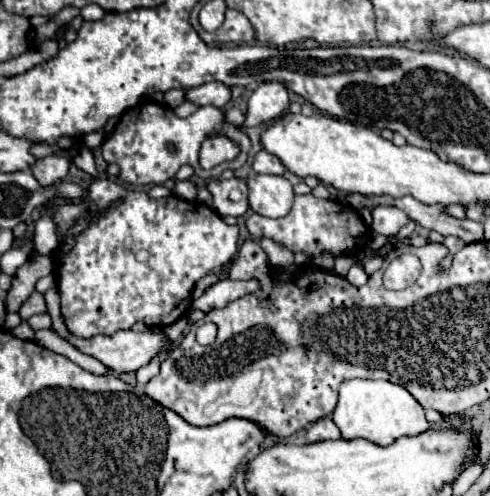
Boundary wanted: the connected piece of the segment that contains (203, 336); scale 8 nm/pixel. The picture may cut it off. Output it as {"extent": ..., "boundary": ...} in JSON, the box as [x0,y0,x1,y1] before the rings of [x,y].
{"extent":[196,323,217,346],"boundary":[[[205,323],[198,328],[196,333],[196,340],[199,344],[207,346],[215,341],[217,335],[217,327],[214,323]]]}

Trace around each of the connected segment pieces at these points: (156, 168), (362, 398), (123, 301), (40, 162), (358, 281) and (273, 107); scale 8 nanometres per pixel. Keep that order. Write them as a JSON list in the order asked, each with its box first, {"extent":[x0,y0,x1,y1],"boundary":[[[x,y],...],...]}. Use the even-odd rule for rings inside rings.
[{"extent":[102,104,250,186],"boundary":[[[166,104],[136,106],[136,108],[130,108],[122,114],[116,130],[102,144],[104,160],[108,164],[118,164],[118,168],[120,168],[118,180],[122,180],[124,184],[134,184],[134,186],[164,184],[164,182],[168,182],[176,176],[176,172],[180,170],[182,164],[190,164],[196,170],[198,178],[214,180],[214,178],[220,178],[220,174],[226,168],[230,168],[230,170],[240,168],[246,162],[248,150],[250,150],[248,136],[240,128],[236,128],[232,124],[226,124],[224,122],[224,112],[216,106],[200,106],[200,110],[196,110],[188,118],[178,118],[174,114],[174,110]],[[212,134],[226,136],[232,142],[236,142],[240,146],[240,154],[232,162],[224,162],[224,164],[220,164],[212,170],[202,170],[200,164],[198,164],[198,150],[200,150],[202,142]]]},{"extent":[332,380,430,446],"boundary":[[[344,380],[340,384],[340,398],[332,420],[340,428],[342,438],[366,438],[380,446],[388,446],[402,436],[416,436],[430,428],[424,408],[412,400],[412,394],[388,380]]]},{"extent":[54,180,238,338],"boundary":[[[96,180],[90,184],[88,200],[80,204],[64,204],[54,212],[60,236],[86,214],[92,214],[112,202],[122,200],[120,206],[110,208],[98,216],[88,230],[76,238],[76,246],[64,254],[58,272],[58,290],[62,296],[62,318],[66,328],[80,338],[92,338],[98,334],[112,336],[118,330],[128,330],[136,322],[144,322],[148,328],[164,328],[182,316],[186,316],[192,304],[192,290],[198,280],[208,274],[220,276],[234,260],[238,252],[238,226],[226,224],[216,212],[204,204],[194,204],[190,210],[188,202],[176,198],[176,208],[168,200],[152,200],[146,192],[132,192],[110,180]]]},{"extent":[32,156,70,186],"boundary":[[[44,156],[38,158],[32,166],[32,174],[34,178],[42,184],[42,186],[52,186],[56,182],[60,182],[70,168],[70,160],[62,158],[62,156]]]},{"extent":[346,264,368,286],"boundary":[[[354,264],[354,266],[350,268],[350,272],[348,272],[346,280],[348,280],[352,286],[364,286],[364,284],[366,284],[366,280],[368,280],[368,276],[366,276],[366,272],[362,270],[362,266],[360,266],[360,264]]]},{"extent":[242,82,290,126],"boundary":[[[262,82],[248,100],[248,112],[242,126],[258,126],[270,122],[286,110],[290,104],[288,90],[280,82]]]}]

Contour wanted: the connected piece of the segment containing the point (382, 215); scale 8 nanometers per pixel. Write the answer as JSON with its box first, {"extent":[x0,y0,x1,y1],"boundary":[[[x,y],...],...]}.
{"extent":[372,206,410,236],"boundary":[[[378,206],[372,210],[372,230],[382,236],[394,236],[410,218],[394,206]]]}

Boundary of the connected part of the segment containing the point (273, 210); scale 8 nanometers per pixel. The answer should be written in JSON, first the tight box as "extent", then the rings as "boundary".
{"extent":[248,174,294,218],"boundary":[[[250,174],[248,178],[250,208],[268,218],[282,218],[290,212],[294,192],[284,176]]]}

